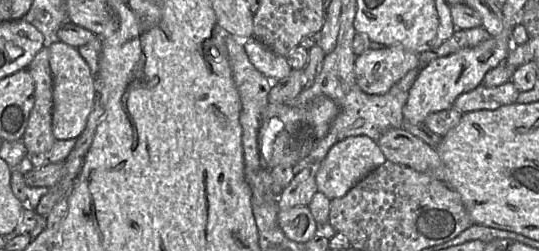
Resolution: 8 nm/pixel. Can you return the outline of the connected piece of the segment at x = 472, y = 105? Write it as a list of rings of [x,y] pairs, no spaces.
[[[511,80],[496,87],[480,85],[461,94],[452,107],[463,114],[476,110],[495,110],[504,105],[515,103],[519,93]]]

